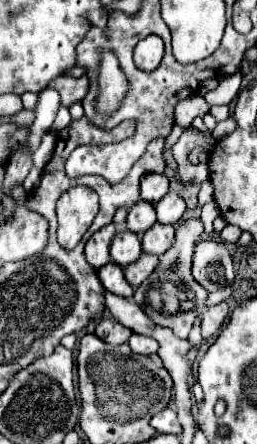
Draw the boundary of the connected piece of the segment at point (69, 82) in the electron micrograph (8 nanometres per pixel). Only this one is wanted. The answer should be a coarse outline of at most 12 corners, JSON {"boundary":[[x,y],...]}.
{"boundary":[[58,76],[48,86],[60,92],[64,108],[88,92],[88,78]]}

